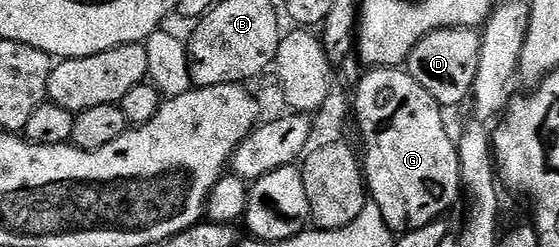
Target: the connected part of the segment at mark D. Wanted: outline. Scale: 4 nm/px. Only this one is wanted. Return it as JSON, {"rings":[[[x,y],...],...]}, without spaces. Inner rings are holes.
{"rings":[[[476,28],[432,29],[423,35],[409,55],[407,70],[420,87],[433,96],[442,107],[461,105],[470,100],[473,77],[476,75],[477,55],[481,37]]]}

